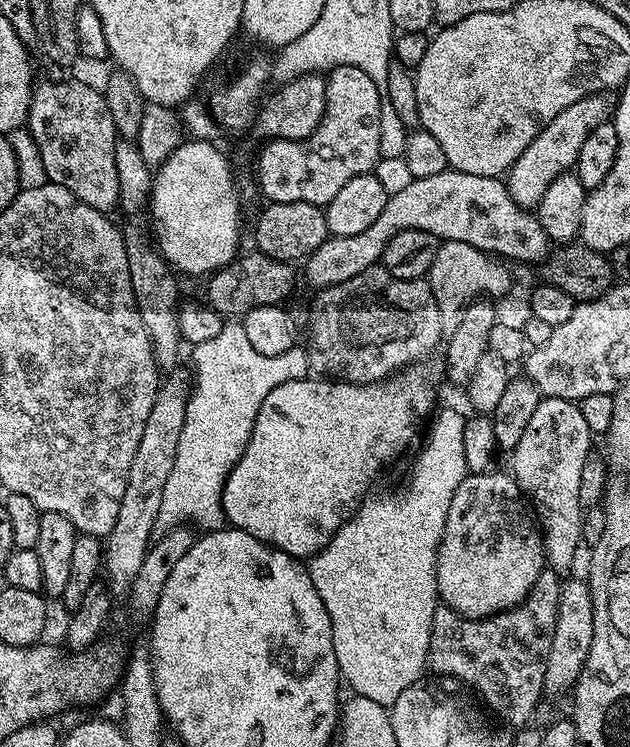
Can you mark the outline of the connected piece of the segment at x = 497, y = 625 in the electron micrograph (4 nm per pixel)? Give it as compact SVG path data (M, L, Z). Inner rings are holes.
M552 570L541 572L520 604L482 620L469 620L447 606L437 607L432 616L427 667L473 688L498 719L515 726L527 725L540 696L545 695L543 679L562 587L559 578Z

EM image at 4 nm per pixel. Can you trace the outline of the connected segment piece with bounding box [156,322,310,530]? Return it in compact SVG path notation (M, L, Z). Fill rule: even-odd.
M225 322L222 330L214 334L214 338L206 338L206 342L195 345L191 352L196 384L194 380L190 388L174 466L170 466L170 478L166 478L166 490L162 490L162 506L158 510L156 523L164 530L177 526L193 526L192 524L204 528L200 530L216 530L221 527L224 509L220 496L224 492L224 484L228 480L230 470L243 454L244 447L248 445L262 398L266 398L270 390L282 386L282 382L305 379L310 372L309 353L303 352L300 346L294 346L286 350L286 354L277 356L258 354L258 350L254 350L254 346L250 346L250 341L246 339L246 330L240 322Z

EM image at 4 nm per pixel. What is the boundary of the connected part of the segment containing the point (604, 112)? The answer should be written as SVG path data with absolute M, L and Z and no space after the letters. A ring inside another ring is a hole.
M597 94L574 102L574 106L560 108L556 112L554 122L547 124L536 135L534 142L530 142L530 146L526 146L522 154L518 154L518 158L506 173L508 193L517 206L525 210L535 209L542 194L546 194L546 186L550 186L554 178L558 178L575 165L582 150L582 142L586 142L588 135L613 115L614 104L608 99L607 95Z

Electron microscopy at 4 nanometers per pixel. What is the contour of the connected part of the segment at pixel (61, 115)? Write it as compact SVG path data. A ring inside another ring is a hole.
M37 83L26 124L35 137L51 183L70 190L74 198L105 214L121 203L118 166L115 165L118 133L99 87Z

